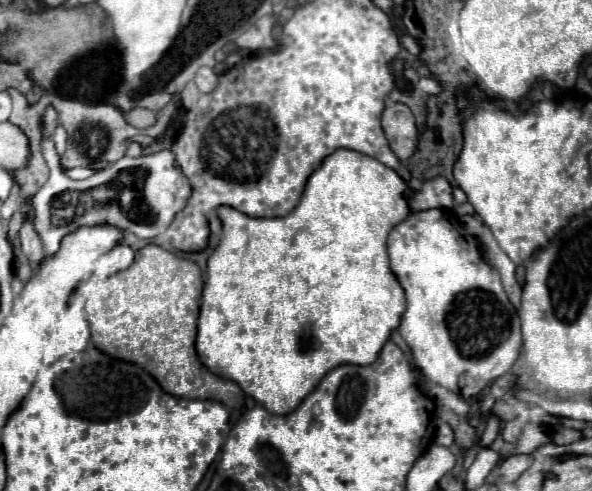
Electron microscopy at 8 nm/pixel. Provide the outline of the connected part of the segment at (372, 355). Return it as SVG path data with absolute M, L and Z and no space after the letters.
M338 148L330 156L322 160L322 164L314 170L314 174L308 178L304 194L298 202L298 206L284 218L250 218L230 206L220 206L218 216L222 220L222 238L208 258L208 270L206 270L206 282L202 290L202 304L200 304L200 316L198 316L198 334L196 334L196 354L198 360L216 376L228 378L236 382L248 396L252 396L260 406L264 406L272 414L290 414L300 406L300 402L318 386L318 382L324 378L324 374L340 364L356 364L356 366L372 366L390 338L392 330L398 328L400 316L406 310L406 294L398 282L398 278L392 274L388 266L388 254L386 254L386 240L390 230L408 218L410 206L408 206L408 186L398 176L396 170L380 164L378 160L348 150Z

